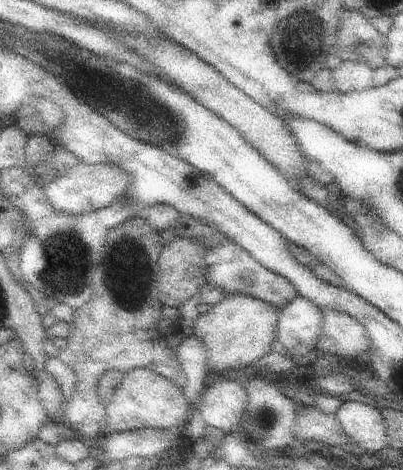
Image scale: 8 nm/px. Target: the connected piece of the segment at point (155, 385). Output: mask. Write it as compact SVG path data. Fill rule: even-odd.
M147 368L128 371L106 407L108 422L115 432L141 428L171 429L184 426L191 417L191 406L184 388L168 377Z

